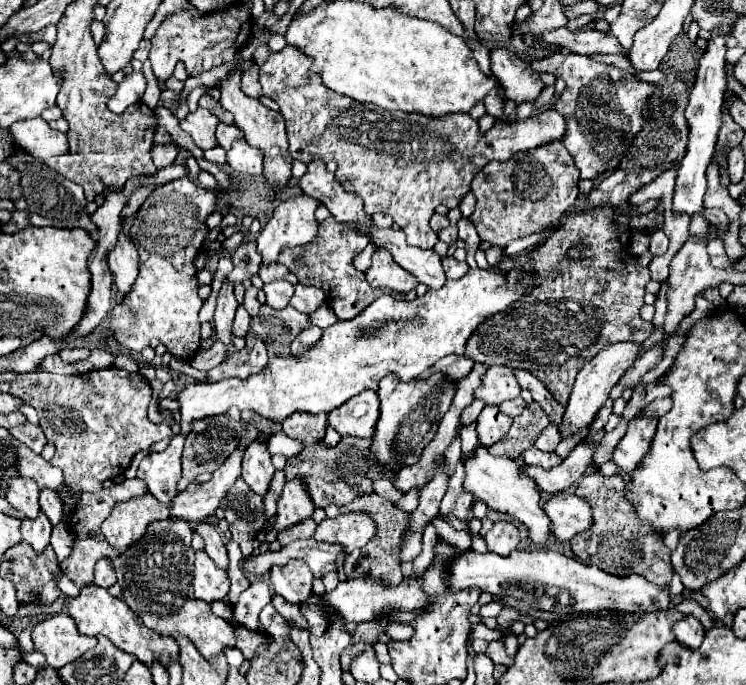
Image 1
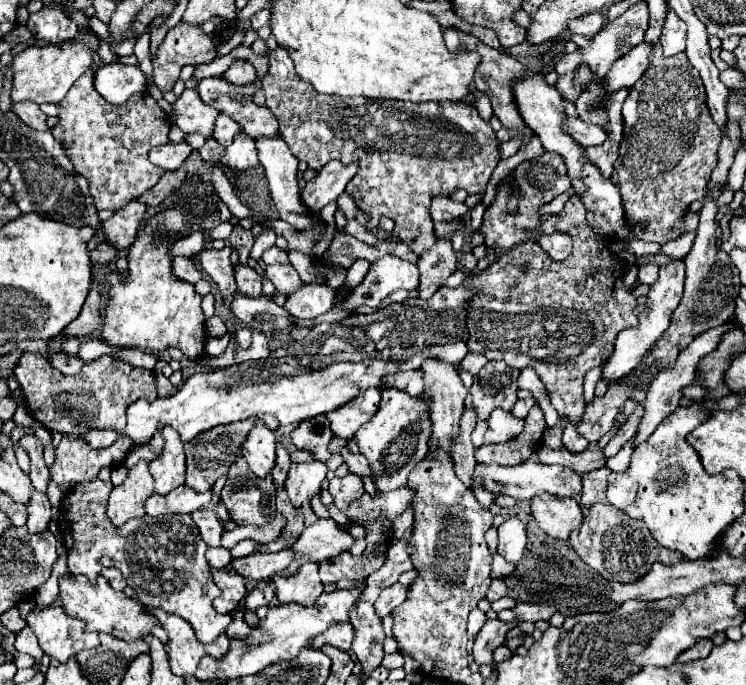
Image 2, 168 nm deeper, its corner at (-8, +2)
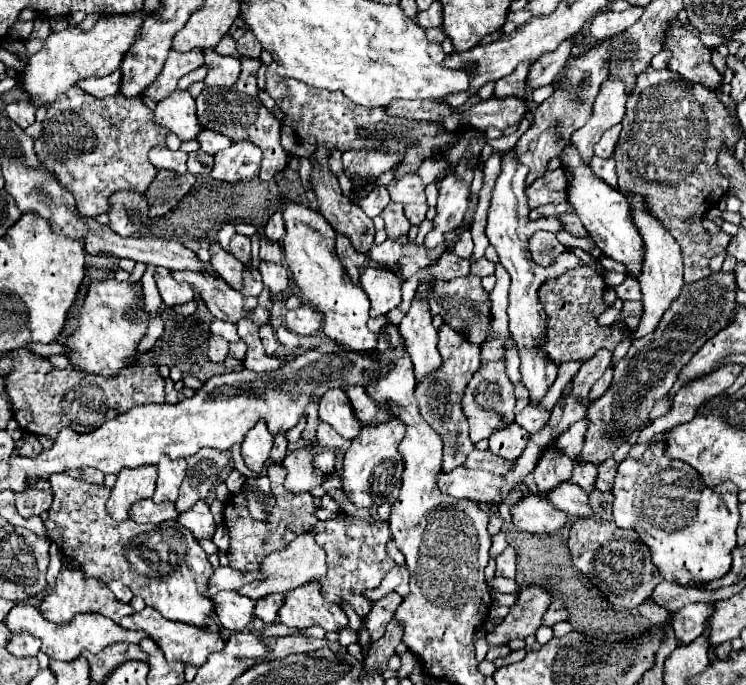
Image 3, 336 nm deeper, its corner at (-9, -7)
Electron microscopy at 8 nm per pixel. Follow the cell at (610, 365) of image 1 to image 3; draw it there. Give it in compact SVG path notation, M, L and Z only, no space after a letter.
M632 198L632 208L634 208L634 224L638 226L644 244L646 244L646 258L644 258L644 270L640 272L640 286L642 286L642 304L644 304L644 314L640 318L638 330L632 334L632 340L642 338L644 334L650 334L652 330L656 330L664 310L668 310L668 306L678 298L682 286L684 286L684 278L682 278L682 256L680 256L680 246L674 242L674 238L668 234L668 230L664 226L660 226L660 222L656 222L644 208L642 198Z

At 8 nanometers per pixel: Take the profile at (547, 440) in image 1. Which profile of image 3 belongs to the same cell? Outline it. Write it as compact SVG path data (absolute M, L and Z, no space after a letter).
M510 348L506 352L506 372L508 372L508 378L518 384L520 382L520 356L514 354L516 348Z

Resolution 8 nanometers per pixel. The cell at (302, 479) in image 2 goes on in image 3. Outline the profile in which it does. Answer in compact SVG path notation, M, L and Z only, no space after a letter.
M302 448L302 450L294 450L292 454L288 454L284 458L284 468L288 470L284 488L288 492L292 492L292 494L310 492L312 488L316 488L324 482L324 474L320 474L312 466L312 460L318 452L320 452L318 448Z

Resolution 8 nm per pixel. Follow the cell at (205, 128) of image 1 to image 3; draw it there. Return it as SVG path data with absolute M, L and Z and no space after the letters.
M174 90L168 98L160 100L154 110L154 122L174 132L182 142L194 140L202 130L196 118L196 102L188 92Z

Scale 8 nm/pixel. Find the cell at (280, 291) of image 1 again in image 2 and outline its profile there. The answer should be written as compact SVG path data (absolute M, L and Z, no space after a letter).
M267 265L265 273L267 273L269 281L277 287L277 291L281 291L285 295L295 293L301 287L301 279L291 265Z

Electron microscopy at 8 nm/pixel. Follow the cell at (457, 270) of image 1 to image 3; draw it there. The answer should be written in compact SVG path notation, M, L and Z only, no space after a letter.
M480 258L476 264L472 264L470 272L472 272L472 274L476 274L478 278L484 278L484 276L494 274L494 264L492 264L490 260L486 260L486 258Z

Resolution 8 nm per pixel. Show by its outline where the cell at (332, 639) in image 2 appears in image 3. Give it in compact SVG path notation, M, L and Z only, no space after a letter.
M282 636L282 638L264 640L264 642L272 644L274 660L288 656L288 654L296 654L296 652L312 652L312 650L318 650L318 648L340 650L340 642L330 642L326 638L316 640L316 638L306 638L306 636Z

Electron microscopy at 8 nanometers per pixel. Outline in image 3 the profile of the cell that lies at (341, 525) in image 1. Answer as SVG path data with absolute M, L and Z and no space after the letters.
M306 532L306 534L300 534L300 538L296 538L294 542L290 542L284 550L280 552L272 552L264 558L260 570L268 576L264 582L250 582L248 586L242 586L238 592L252 598L252 600L258 600L258 598L264 598L268 594L284 594L288 590L294 590L296 586L304 586L316 578L322 578L326 574L326 554L324 550L320 550L320 546L316 546L316 534L312 532Z

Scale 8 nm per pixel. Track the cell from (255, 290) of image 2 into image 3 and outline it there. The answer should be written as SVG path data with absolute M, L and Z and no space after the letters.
M214 244L214 246L210 248L210 254L212 254L212 258L210 258L212 268L214 268L234 290L240 290L240 288L242 288L242 276L244 276L246 266L244 266L240 260L236 260L232 254L224 252L224 250L220 248L220 244Z

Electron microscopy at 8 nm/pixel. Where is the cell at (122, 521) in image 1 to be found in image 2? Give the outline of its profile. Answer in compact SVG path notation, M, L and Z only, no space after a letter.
M139 461L127 471L121 485L109 493L107 515L115 525L123 525L127 519L145 515L145 501L153 493L153 477L149 473L149 461Z

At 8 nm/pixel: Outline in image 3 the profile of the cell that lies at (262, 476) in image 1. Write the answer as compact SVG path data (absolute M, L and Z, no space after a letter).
M264 420L256 422L256 426L246 434L246 440L242 442L242 458L254 474L262 474L264 464L270 458L272 444L274 436Z

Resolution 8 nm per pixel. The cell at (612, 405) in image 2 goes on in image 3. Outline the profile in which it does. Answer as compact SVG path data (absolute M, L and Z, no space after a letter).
M588 418L574 422L560 438L558 438L558 448L564 450L570 458L576 458L580 450L584 448L584 432L588 428Z

